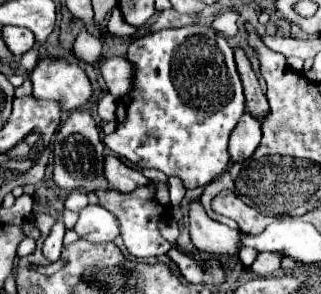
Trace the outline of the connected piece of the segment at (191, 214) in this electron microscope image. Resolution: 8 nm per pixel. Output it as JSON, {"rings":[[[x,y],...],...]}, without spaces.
{"rings":[[[200,197],[188,203],[188,221],[190,221],[190,239],[196,249],[212,255],[234,255],[238,245],[238,233],[228,225],[216,223],[210,219],[200,203]]]}

